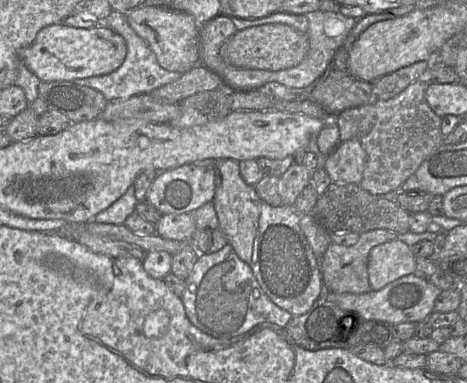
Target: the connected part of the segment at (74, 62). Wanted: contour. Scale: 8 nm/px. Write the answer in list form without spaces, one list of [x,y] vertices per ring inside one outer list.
[[[58,23],[41,29],[34,42],[21,52],[21,60],[42,82],[74,81],[115,71],[126,53],[125,39],[103,23],[93,28]]]

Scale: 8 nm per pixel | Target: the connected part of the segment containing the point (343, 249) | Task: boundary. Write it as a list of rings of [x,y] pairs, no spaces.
[[[375,229],[360,234],[352,246],[331,243],[319,259],[319,270],[324,283],[324,292],[362,294],[371,290],[368,276],[370,251],[377,245],[397,239],[395,232],[387,229]]]

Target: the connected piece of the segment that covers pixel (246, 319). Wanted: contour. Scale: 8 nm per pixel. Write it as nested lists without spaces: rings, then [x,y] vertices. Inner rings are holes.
[[[230,244],[214,253],[199,254],[192,272],[184,281],[181,300],[186,315],[194,326],[214,338],[235,338],[263,323],[284,328],[293,317],[269,299],[251,267],[238,257]]]

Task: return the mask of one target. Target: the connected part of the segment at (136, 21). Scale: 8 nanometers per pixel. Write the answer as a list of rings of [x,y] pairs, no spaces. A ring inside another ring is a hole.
[[[147,4],[132,9],[126,15],[129,25],[147,42],[162,68],[184,73],[200,63],[198,44],[201,26],[192,15]]]

